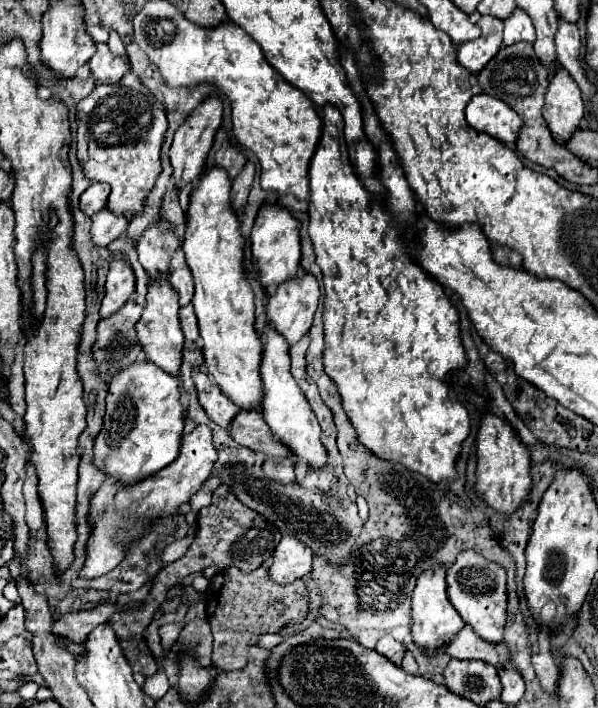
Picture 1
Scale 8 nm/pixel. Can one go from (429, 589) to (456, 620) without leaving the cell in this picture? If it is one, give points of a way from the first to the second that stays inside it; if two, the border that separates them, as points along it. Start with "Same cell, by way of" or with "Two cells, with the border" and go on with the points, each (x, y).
Same cell, by way of (442, 617)

